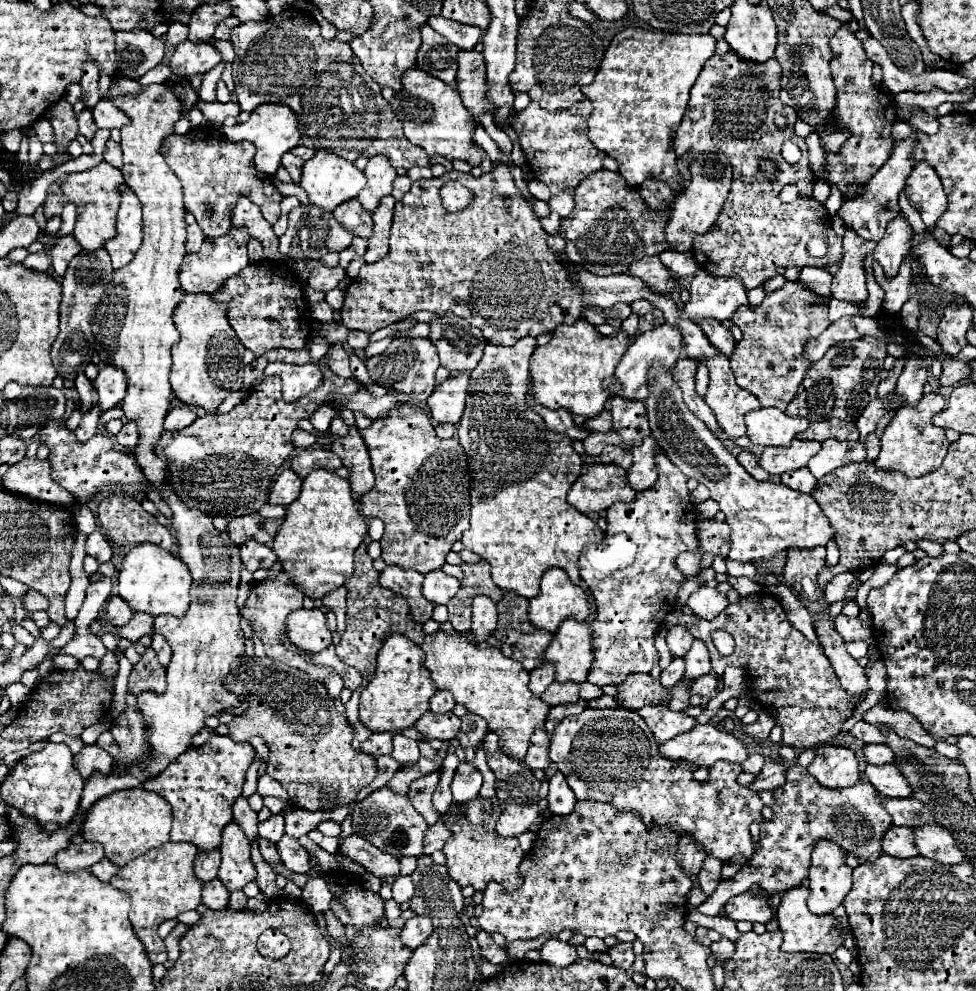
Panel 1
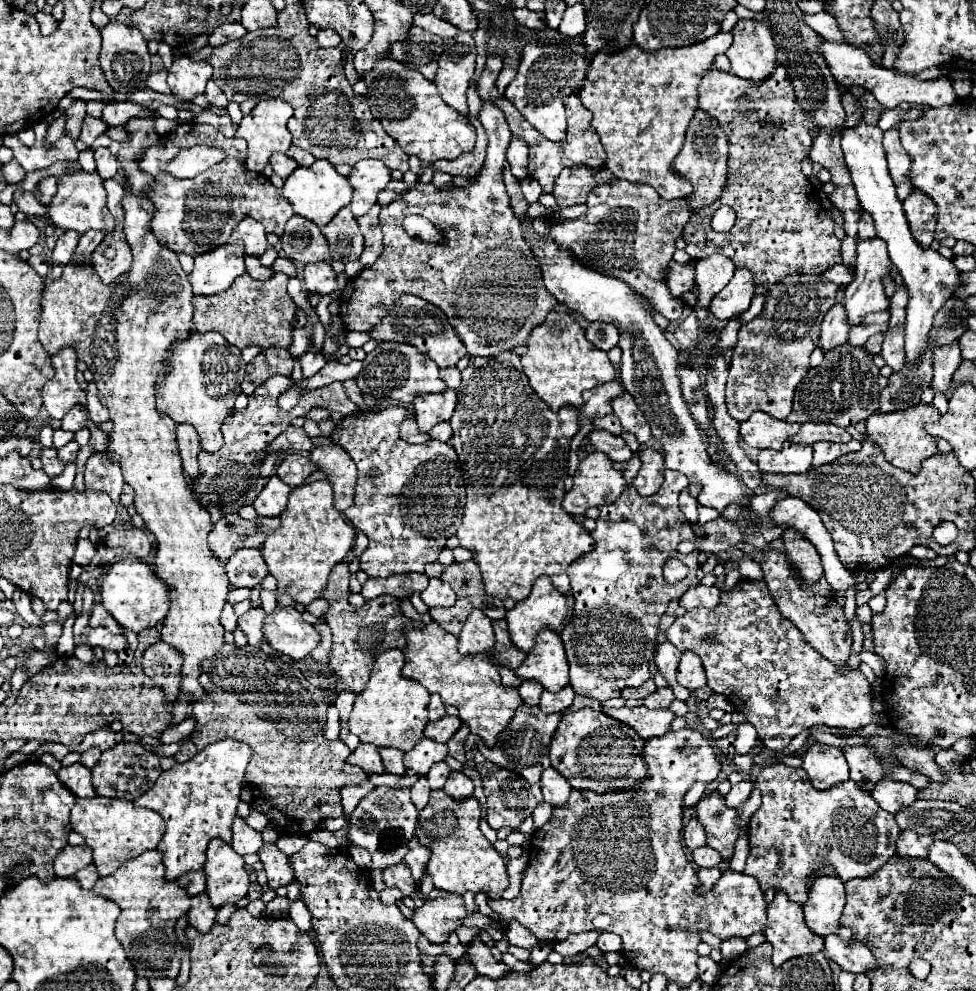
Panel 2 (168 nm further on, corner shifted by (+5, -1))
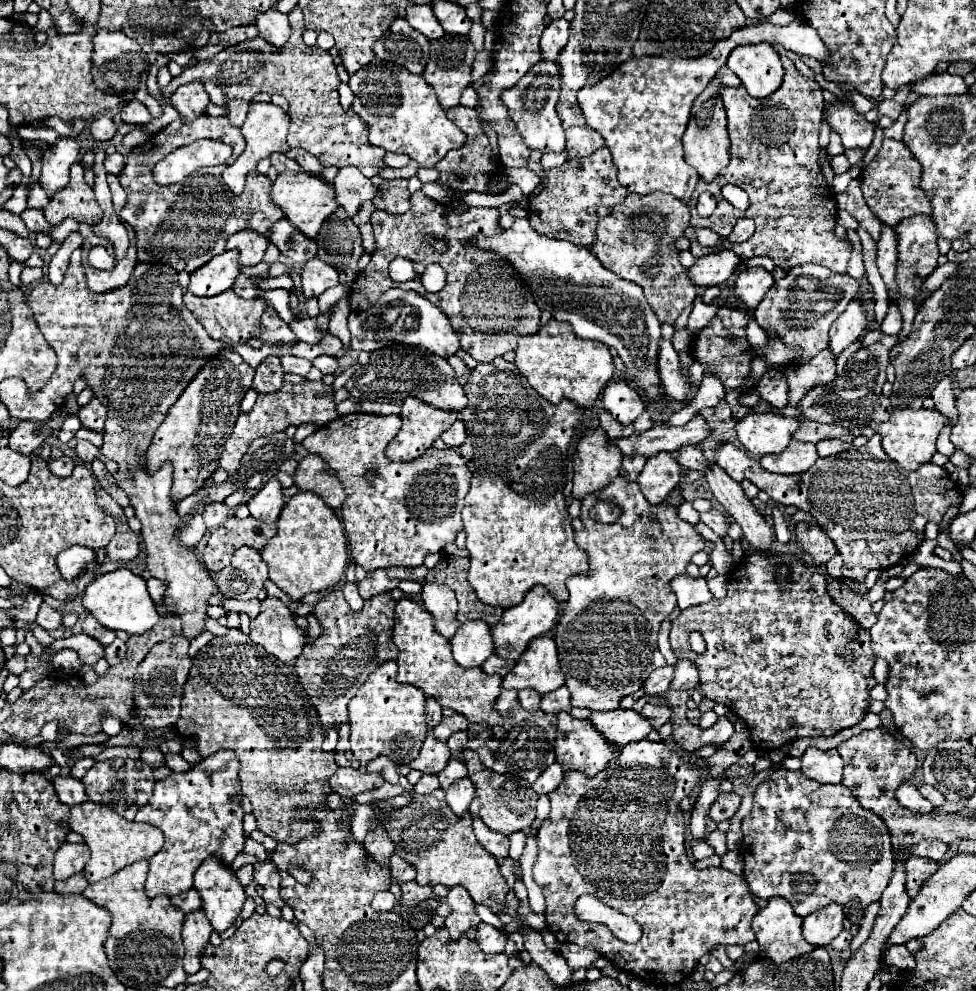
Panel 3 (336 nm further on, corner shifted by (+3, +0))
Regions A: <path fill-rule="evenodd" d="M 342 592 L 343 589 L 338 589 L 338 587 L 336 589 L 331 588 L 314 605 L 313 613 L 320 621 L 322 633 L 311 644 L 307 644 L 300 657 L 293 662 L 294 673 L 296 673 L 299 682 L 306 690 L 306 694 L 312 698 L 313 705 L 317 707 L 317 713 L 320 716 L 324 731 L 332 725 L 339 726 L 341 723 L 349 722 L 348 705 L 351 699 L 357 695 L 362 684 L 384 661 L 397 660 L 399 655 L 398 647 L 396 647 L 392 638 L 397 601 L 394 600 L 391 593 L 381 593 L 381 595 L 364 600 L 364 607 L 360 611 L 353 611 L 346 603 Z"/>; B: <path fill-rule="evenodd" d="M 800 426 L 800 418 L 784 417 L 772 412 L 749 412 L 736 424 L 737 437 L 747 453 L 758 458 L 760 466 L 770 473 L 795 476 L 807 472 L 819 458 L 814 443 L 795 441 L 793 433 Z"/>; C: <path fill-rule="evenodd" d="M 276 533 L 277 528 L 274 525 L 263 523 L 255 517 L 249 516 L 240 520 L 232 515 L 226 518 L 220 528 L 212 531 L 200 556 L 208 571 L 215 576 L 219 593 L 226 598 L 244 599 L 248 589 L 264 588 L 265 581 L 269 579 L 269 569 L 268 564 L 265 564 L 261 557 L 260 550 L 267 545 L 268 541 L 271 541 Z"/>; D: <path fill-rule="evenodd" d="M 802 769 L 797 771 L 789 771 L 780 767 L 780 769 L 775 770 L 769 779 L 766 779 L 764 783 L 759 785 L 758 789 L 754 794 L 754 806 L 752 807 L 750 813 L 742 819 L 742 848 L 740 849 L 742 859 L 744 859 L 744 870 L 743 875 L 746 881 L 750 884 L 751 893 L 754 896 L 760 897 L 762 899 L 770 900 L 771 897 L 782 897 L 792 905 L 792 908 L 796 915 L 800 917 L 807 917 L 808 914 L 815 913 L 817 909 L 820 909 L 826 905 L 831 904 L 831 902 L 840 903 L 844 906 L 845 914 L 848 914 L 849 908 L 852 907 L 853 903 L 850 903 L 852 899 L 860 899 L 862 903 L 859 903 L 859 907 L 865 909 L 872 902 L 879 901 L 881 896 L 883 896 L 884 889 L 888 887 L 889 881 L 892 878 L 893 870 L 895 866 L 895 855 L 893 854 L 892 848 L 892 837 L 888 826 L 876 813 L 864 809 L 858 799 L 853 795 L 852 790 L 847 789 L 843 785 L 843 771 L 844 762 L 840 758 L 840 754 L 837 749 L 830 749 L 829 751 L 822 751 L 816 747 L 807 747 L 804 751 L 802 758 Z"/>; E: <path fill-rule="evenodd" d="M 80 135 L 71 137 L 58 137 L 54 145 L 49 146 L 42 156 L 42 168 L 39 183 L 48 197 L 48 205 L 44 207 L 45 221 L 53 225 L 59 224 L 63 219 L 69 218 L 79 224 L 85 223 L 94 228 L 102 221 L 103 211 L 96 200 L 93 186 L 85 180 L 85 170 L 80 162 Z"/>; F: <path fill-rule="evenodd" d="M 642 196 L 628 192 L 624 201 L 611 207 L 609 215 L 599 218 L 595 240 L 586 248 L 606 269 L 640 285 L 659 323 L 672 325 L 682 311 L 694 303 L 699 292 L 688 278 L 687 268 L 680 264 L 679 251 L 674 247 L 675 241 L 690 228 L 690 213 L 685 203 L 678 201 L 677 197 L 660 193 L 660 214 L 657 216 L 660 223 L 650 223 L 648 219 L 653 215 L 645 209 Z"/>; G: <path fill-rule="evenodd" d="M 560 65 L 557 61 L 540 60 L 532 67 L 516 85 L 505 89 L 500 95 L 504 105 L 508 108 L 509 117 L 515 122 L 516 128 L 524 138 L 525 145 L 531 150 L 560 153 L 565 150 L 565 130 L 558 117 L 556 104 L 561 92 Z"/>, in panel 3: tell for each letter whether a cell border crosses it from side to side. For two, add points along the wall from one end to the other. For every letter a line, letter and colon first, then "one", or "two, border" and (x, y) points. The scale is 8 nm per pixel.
A: one
B: two, border (792, 437), (781, 452), (763, 454), (757, 457)
C: two, border (259, 550), (249, 545), (240, 546), (231, 555), (230, 562), (214, 575)
D: two, border (801, 770), (806, 776), (818, 782), (840, 783)
E: two, border (79, 161), (69, 168), (68, 182), (58, 188), (51, 198)
F: one
G: one

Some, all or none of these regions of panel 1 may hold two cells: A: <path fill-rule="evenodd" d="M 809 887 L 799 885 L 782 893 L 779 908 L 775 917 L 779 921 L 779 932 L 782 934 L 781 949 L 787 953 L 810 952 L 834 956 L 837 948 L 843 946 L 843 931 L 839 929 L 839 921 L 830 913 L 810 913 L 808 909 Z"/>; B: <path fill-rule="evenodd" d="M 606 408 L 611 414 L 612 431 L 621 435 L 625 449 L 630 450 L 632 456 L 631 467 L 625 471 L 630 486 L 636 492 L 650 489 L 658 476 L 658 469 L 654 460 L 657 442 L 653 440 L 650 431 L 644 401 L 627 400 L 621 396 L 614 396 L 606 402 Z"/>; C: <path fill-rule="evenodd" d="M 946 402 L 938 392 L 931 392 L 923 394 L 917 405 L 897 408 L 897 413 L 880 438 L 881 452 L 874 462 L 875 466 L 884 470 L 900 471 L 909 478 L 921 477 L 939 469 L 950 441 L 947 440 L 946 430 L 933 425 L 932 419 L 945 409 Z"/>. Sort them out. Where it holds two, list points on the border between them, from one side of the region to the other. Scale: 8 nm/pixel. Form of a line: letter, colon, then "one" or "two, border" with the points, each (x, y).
A: one
B: two, border (651, 436), (648, 435), (640, 444), (633, 446), (630, 450)
C: one

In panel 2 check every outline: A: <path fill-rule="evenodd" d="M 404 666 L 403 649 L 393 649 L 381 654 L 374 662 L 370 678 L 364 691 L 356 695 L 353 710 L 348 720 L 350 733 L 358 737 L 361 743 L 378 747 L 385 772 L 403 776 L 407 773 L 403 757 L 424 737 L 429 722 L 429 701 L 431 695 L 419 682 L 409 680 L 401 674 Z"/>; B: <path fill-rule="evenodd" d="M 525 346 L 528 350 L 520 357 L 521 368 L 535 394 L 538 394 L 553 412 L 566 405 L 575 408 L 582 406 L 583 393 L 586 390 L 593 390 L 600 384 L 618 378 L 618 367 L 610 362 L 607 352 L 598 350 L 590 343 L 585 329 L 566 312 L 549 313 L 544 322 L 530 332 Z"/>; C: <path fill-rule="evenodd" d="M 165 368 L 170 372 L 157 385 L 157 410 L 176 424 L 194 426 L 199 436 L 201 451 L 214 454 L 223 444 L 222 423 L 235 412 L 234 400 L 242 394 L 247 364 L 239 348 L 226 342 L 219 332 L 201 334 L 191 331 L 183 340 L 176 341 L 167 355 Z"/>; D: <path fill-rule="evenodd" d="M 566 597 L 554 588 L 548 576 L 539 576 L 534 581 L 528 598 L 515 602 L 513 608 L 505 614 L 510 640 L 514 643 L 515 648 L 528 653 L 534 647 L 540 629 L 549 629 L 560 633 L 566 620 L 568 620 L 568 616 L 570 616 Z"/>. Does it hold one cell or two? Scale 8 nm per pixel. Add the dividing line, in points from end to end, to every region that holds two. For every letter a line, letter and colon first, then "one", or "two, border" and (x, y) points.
A: two, border (378, 749), (381, 746), (396, 747), (403, 753)
B: one
C: one
D: one

